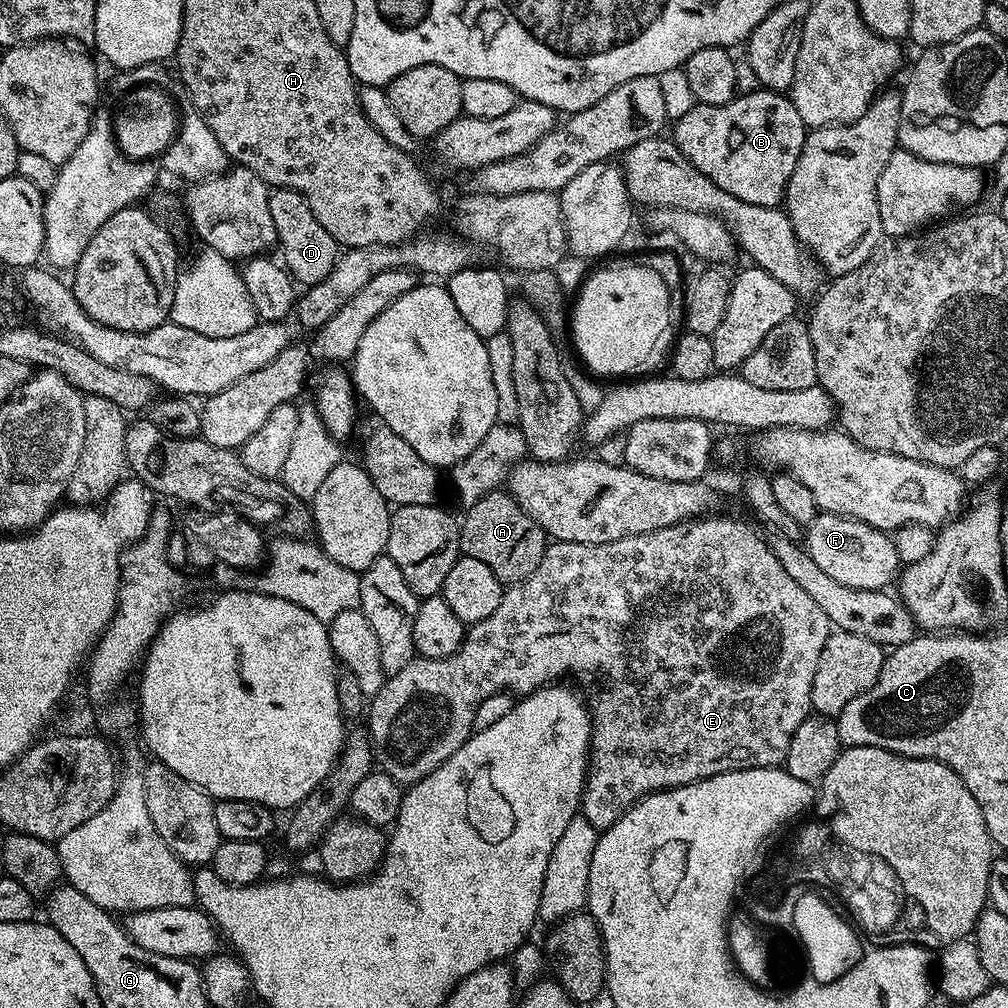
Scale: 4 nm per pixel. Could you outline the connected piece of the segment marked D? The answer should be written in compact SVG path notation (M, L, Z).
M278 188L269 191L270 218L274 218L276 231L275 243L280 244L282 263L288 269L289 276L297 285L311 286L322 282L334 270L338 259L338 245L330 238L326 226L314 218L314 210L310 210L310 202L293 188Z

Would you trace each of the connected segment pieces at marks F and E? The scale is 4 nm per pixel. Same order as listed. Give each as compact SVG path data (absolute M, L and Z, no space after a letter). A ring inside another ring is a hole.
M817 511L815 518L806 525L802 536L803 547L808 549L810 558L818 562L825 574L842 586L854 586L854 590L884 590L888 583L897 579L901 571L900 556L889 533L870 526L865 520L839 516L833 512Z
M705 514L694 520L683 520L681 524L666 526L662 530L618 538L614 542L606 542L605 544L583 544L582 542L566 542L565 540L549 543L542 562L538 562L538 570L534 570L534 574L530 574L525 580L521 580L519 584L511 585L505 591L502 602L498 602L498 610L494 610L494 614L490 614L490 618L482 618L482 622L471 625L465 631L464 641L453 656L447 656L446 658L426 658L425 656L413 658L403 670L398 670L398 674L385 679L382 690L378 690L378 694L371 697L366 708L366 721L368 720L366 731L372 742L375 763L386 774L390 774L390 778L397 780L401 786L414 785L422 778L426 778L426 774L438 770L438 766L442 766L442 762L446 758L450 758L450 754L454 754L454 750L458 747L456 728L465 727L467 729L470 724L470 713L486 698L490 698L490 694L503 691L513 694L527 694L536 692L539 688L547 688L553 682L560 682L568 678L564 676L577 676L584 684L593 683L592 688L596 691L592 696L592 700L590 696L592 747L588 749L588 776L584 779L584 796L580 799L580 812L590 822L590 826L594 826L597 830L614 826L614 822L621 820L636 803L645 800L648 796L653 796L655 792L665 792L668 788L680 788L684 784L693 784L695 780L705 780L714 774L722 774L723 772L737 772L738 770L750 770L751 768L775 768L783 765L786 754L790 750L790 738L794 738L794 730L798 730L800 723L812 712L810 690L814 686L814 670L818 670L818 658L822 658L822 646L826 646L826 638L830 635L830 625L826 614L822 614L820 607L806 595L806 590L802 590L802 586L798 586L798 582L794 582L794 578L790 578L790 574L786 574L786 570L782 570L782 562L778 562L778 558L772 552L771 543L760 537L760 532L754 525L747 524L746 521L739 520L736 516L716 515Z

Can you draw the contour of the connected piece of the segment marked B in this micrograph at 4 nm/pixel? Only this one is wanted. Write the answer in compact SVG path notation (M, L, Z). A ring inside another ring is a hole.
M757 90L737 94L732 97L730 102L726 102L722 106L698 102L687 114L684 114L680 120L675 121L673 128L676 129L670 132L670 136L671 139L676 141L678 150L682 150L682 154L690 161L692 167L699 170L702 174L706 174L706 178L710 178L710 182L714 182L714 186L722 186L722 190L726 190L726 194L734 194L734 198L742 198L742 202L750 202L754 206L778 208L785 203L788 195L790 174L794 174L794 166L798 166L798 154L802 154L802 146L804 145L806 135L806 126L802 122L802 114L798 114L798 110L792 105L792 101L787 95L778 92L769 92L767 90Z

